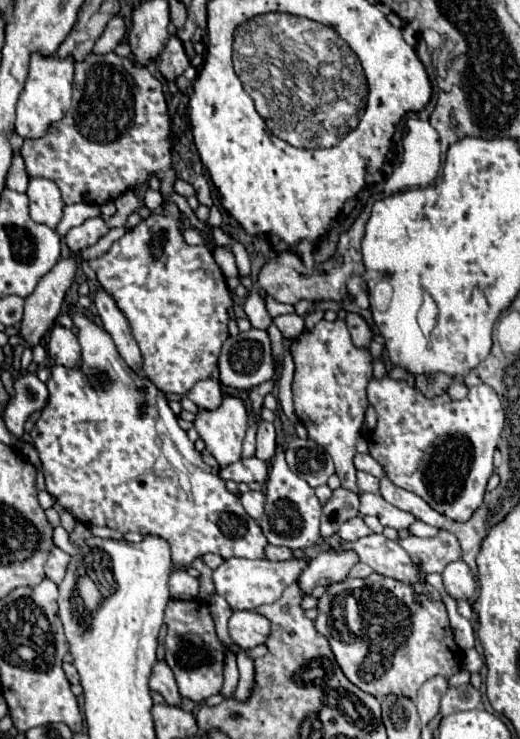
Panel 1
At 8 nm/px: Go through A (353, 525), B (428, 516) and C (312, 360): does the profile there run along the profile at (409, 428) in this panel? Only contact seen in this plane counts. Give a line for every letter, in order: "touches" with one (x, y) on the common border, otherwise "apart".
A: apart
B: touches (417, 496)
C: touches (366, 391)

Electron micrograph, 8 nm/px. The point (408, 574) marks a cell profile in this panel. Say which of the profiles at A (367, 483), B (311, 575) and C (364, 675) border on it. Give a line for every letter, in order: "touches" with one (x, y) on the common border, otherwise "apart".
A: apart
B: touches (347, 550)
C: touches (393, 578)

